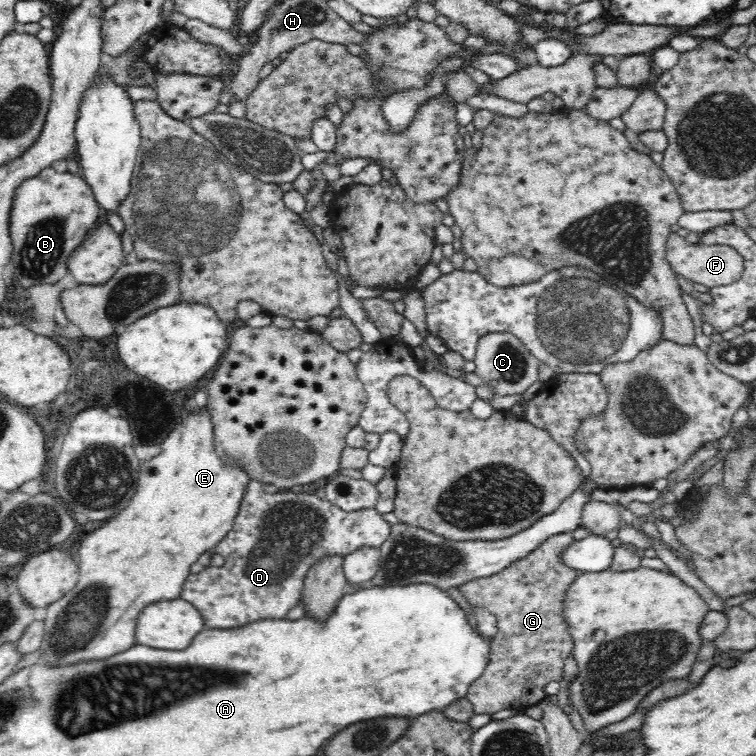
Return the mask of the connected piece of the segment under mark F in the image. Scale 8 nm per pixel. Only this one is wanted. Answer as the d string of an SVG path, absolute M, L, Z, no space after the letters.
M671 232L666 242L666 259L675 273L681 274L692 284L698 282L710 289L736 282L741 278L744 270L744 259L734 248L728 245L686 243L686 239L676 232Z

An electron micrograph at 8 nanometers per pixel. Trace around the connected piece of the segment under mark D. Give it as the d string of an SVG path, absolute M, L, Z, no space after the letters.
M252 481L247 484L243 499L241 500L238 514L236 515L232 530L226 534L226 537L217 544L214 548L217 554L224 557L226 563L221 568L205 567L204 570L198 572L198 574L190 574L184 586L182 586L182 592L180 592L180 597L186 602L190 602L200 613L202 619L204 619L204 625L208 629L223 628L224 630L228 628L240 628L244 624L252 624L256 620L264 620L264 618L275 618L276 620L282 620L286 618L286 615L290 610L297 606L298 602L301 601L301 591L303 590L303 584L305 577L307 576L308 570L314 567L320 560L327 557L332 557L333 555L338 555L338 557L346 557L348 554L354 553L357 549L361 547L372 547L374 549L381 549L383 543L390 537L391 524L382 518L375 508L362 508L360 510L345 511L340 507L328 502L326 499L322 498L322 494L309 494L309 493L293 493L290 491L278 492L269 494L262 489L263 483L259 481Z

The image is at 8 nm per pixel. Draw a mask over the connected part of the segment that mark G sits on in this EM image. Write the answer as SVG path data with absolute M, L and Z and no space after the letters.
M564 532L564 534L554 534L554 537L547 539L541 546L534 550L531 554L528 554L524 559L514 561L509 568L494 574L493 576L487 578L480 578L478 580L472 580L471 582L466 582L466 584L462 584L457 586L458 590L462 592L464 598L470 603L470 605L474 605L480 608L484 608L484 610L488 610L490 614L493 614L497 620L497 634L490 642L490 654L489 654L489 663L485 666L484 673L481 678L478 678L475 682L470 684L470 690L467 692L466 698L470 703L472 703L472 707L474 707L474 714L490 714L492 715L494 712L498 712L498 710L508 710L509 709L520 709L523 710L530 706L538 705L538 702L542 701L544 696L547 696L544 688L551 682L559 682L564 676L564 662L566 662L566 658L568 656L573 656L572 652L574 652L574 647L572 647L572 635L570 635L570 631L568 631L568 624L564 622L565 617L563 616L565 595L568 586L572 585L579 576L580 572L576 571L574 568L568 567L564 561L562 561L563 553L566 551L566 548L569 548L575 540L572 536L572 533Z

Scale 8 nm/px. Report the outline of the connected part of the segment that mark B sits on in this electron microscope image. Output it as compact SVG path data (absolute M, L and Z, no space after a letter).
M52 167L45 168L38 176L29 178L18 186L10 213L10 236L12 241L12 264L14 264L14 282L22 288L34 284L54 284L66 276L69 256L84 242L90 228L96 226L100 218L100 208L93 190L82 175L70 171L58 173Z

